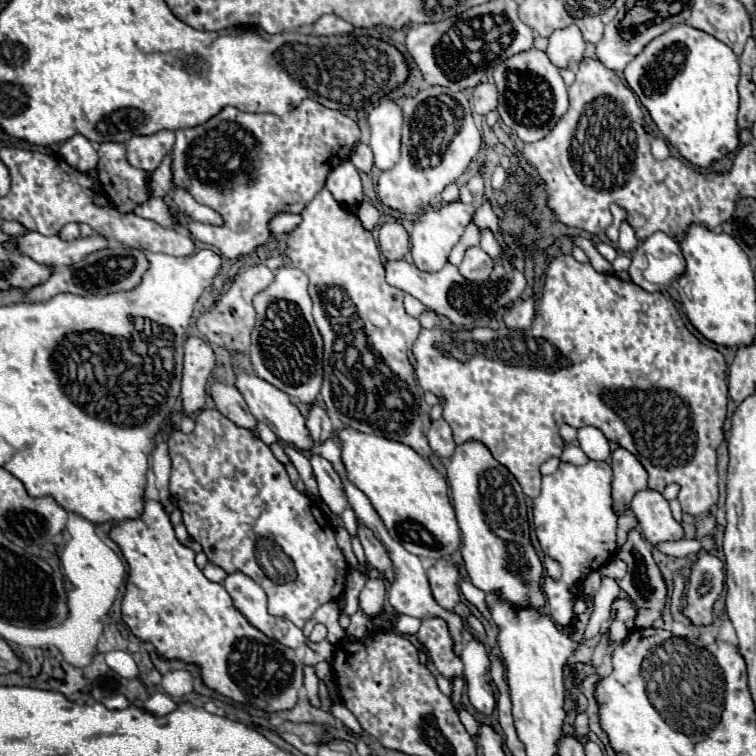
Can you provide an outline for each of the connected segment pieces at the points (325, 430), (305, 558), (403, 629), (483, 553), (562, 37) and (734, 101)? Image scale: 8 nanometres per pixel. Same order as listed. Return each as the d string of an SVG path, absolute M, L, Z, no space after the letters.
M316 403L310 405L310 411L306 415L306 427L308 427L314 443L324 443L324 441L334 437L334 433L332 433L334 427L330 423L330 417L328 417L326 409L316 405Z
M202 409L196 415L196 429L192 433L174 431L168 437L172 459L170 495L180 501L184 525L194 541L198 541L210 563L222 567L226 573L238 569L248 575L268 595L268 613L292 621L302 627L322 603L336 601L344 591L344 577L348 563L336 545L334 529L320 509L302 493L298 493L284 469L252 431L234 425L216 409Z
M400 615L400 617L398 617L396 631L398 631L398 633L402 633L402 635L414 635L414 633L418 633L420 625L422 625L422 619L408 617L408 615Z
M476 439L456 445L446 471L464 539L462 557L472 583L484 593L498 591L516 605L544 607L546 597L540 589L544 567L530 543L524 493L514 475L492 457L484 443Z
M568 25L562 29L556 29L550 35L550 45L546 49L546 55L556 67L570 67L572 61L582 61L584 57L586 41L576 25Z
M682 23L646 45L624 69L626 81L638 95L664 139L698 167L738 149L738 55L712 35Z

